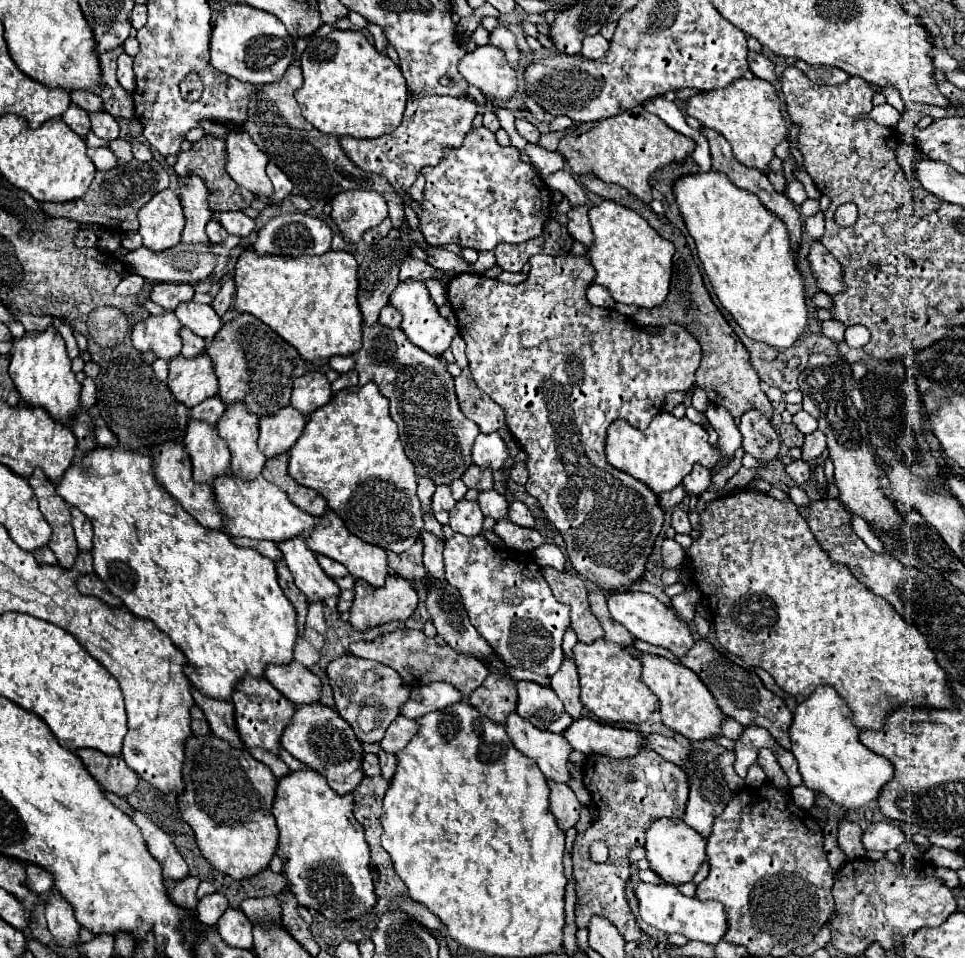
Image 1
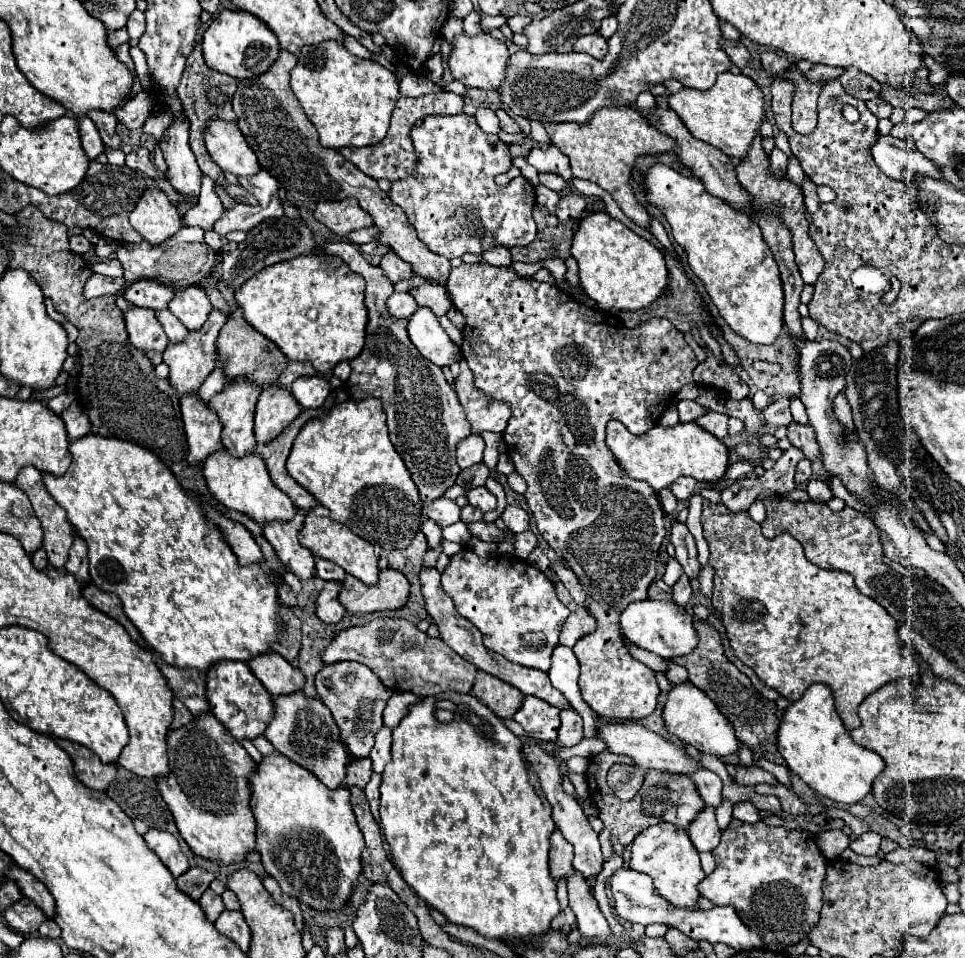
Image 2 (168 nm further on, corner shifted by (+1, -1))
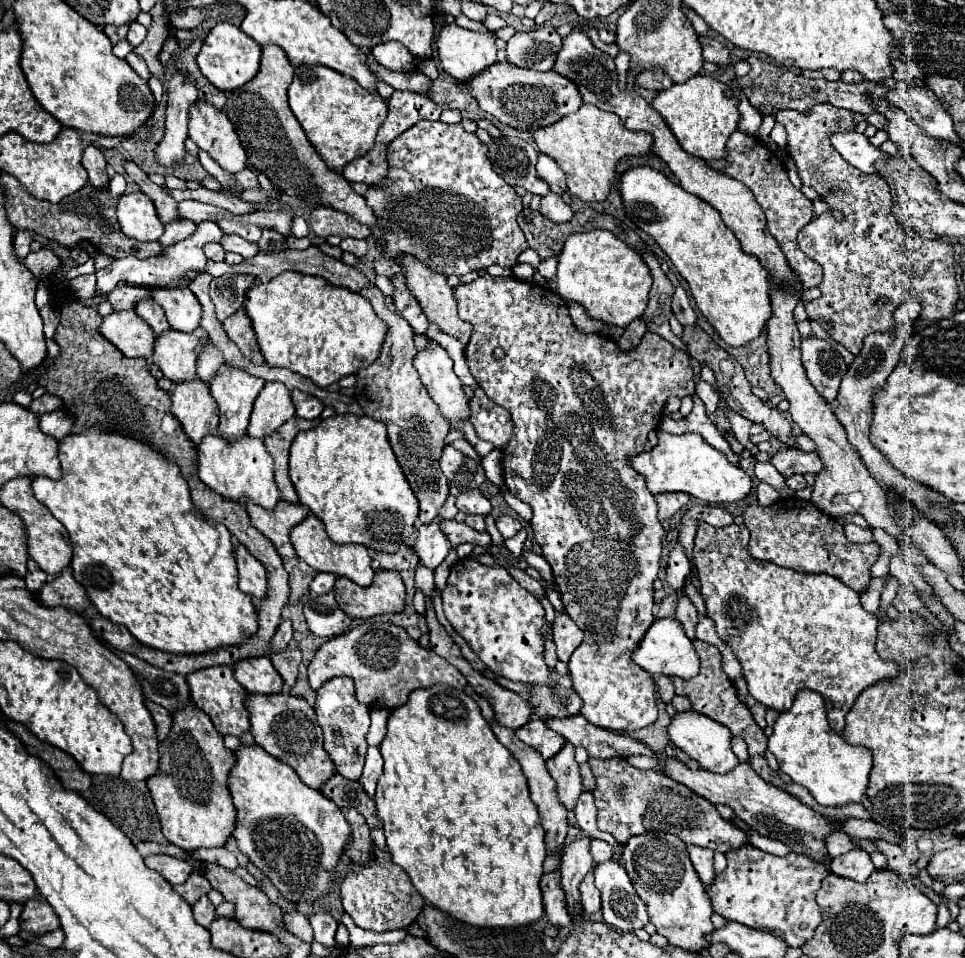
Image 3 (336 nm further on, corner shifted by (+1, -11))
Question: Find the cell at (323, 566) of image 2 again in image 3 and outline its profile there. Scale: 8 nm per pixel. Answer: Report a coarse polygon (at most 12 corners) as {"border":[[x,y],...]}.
{"border":[[317,573],[311,591],[317,595],[333,591],[337,577],[333,573]]}

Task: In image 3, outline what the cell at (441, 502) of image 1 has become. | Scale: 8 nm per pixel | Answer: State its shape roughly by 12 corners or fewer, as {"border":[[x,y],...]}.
{"border":[[441,523],[419,527],[419,563],[435,569],[449,553]]}

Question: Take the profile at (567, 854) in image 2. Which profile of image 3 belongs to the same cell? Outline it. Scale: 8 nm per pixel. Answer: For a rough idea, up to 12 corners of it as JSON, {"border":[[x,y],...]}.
{"border":[[561,871],[543,875],[541,891],[549,923],[569,927]]}

